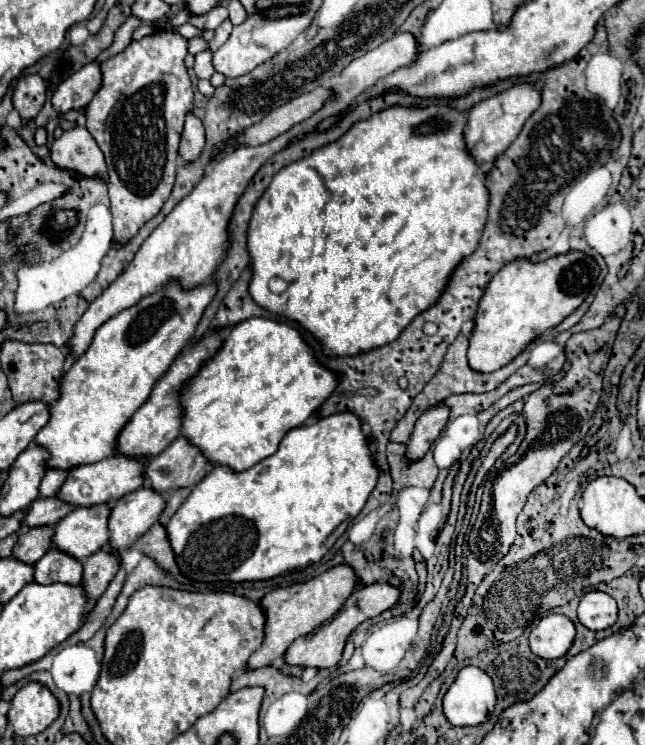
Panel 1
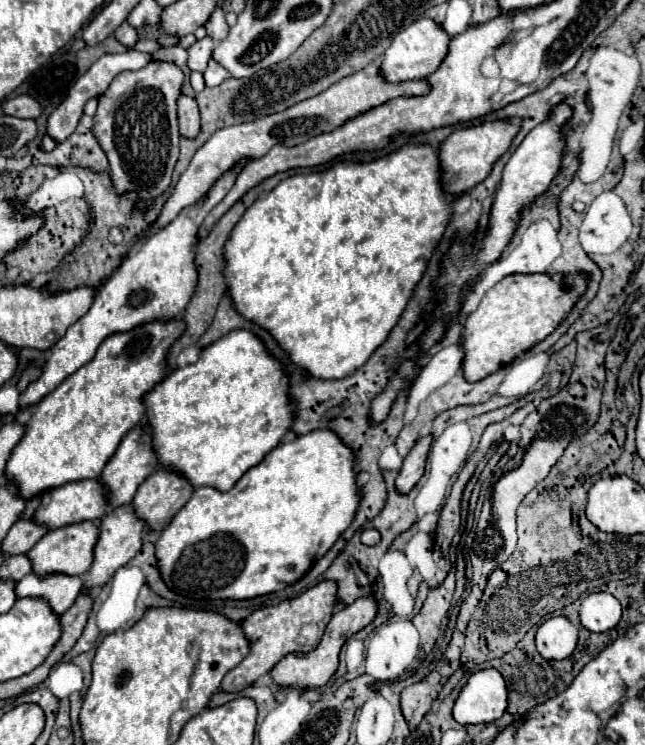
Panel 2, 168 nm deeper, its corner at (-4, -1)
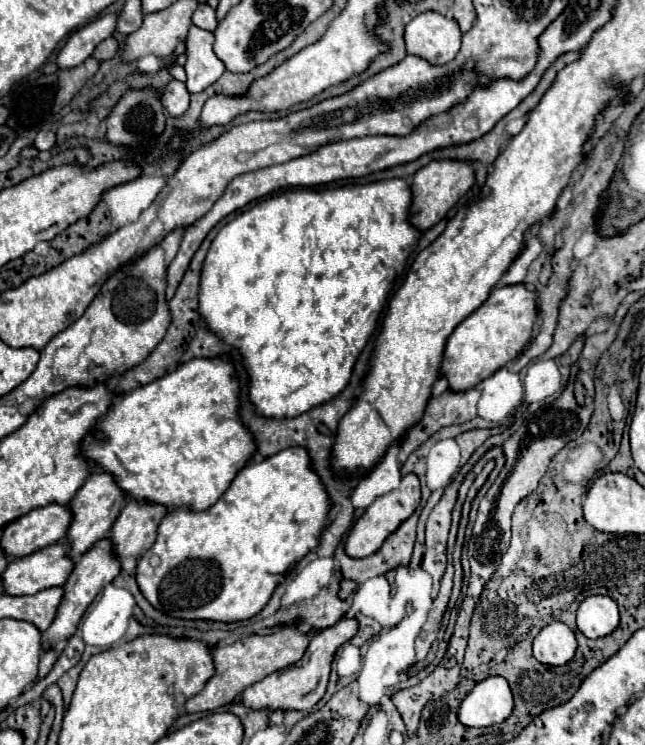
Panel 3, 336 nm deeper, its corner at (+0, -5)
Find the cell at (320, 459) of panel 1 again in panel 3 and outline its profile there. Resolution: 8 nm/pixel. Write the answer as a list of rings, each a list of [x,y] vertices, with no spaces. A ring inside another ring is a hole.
[[[283,449],[275,457],[249,463],[213,507],[205,511],[175,507],[165,515],[155,545],[137,561],[139,589],[155,609],[171,617],[227,623],[249,619],[267,605],[277,585],[287,579],[293,567],[321,543],[329,509],[331,497],[321,477],[313,471],[307,449]]]

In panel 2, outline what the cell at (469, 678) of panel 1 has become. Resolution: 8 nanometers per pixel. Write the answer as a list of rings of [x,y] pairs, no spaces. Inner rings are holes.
[[[483,669],[469,677],[461,689],[453,717],[461,725],[479,725],[497,721],[507,709],[507,685],[497,669]]]

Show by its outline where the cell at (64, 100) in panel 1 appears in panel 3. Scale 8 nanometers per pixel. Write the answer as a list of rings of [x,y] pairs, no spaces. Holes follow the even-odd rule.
[[[39,131],[39,133],[37,133],[37,139],[35,139],[35,147],[37,147],[39,151],[43,151],[43,149],[53,149],[55,141],[57,141],[57,135],[55,135],[53,131]]]

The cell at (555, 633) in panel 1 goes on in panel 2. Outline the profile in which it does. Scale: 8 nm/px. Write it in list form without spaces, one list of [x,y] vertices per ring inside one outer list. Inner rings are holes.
[[[551,617],[537,629],[535,643],[541,657],[567,659],[577,647],[577,627],[567,617]]]

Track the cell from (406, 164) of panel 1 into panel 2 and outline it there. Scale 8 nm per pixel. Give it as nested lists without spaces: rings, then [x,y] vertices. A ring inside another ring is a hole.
[[[405,145],[391,153],[389,157],[375,159],[371,163],[337,163],[333,167],[313,171],[307,175],[293,175],[283,179],[269,195],[261,197],[255,201],[243,217],[237,221],[235,229],[231,231],[231,237],[227,239],[227,245],[223,249],[223,277],[227,277],[227,289],[231,295],[233,309],[243,315],[247,321],[263,327],[269,331],[269,335],[275,339],[275,343],[281,347],[281,351],[287,353],[289,361],[307,373],[309,377],[319,377],[319,379],[335,379],[335,377],[349,377],[359,369],[359,365],[365,365],[365,361],[371,357],[371,353],[389,337],[391,329],[399,321],[415,285],[425,273],[425,265],[429,257],[433,255],[435,245],[443,237],[445,227],[451,221],[453,205],[457,197],[449,195],[441,187],[441,171],[439,171],[439,159],[437,159],[437,149],[429,145]]]

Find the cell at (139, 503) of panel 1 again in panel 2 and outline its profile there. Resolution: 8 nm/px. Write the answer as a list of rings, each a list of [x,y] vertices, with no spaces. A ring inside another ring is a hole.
[[[131,505],[129,507],[117,507],[117,509],[109,511],[101,519],[101,525],[99,525],[99,539],[97,539],[95,551],[93,551],[93,565],[89,569],[89,575],[85,575],[83,591],[91,593],[93,589],[101,589],[113,577],[113,573],[119,567],[127,565],[137,555],[137,551],[141,549],[143,533],[145,533],[145,525],[143,525],[143,521],[139,521],[135,517]]]

